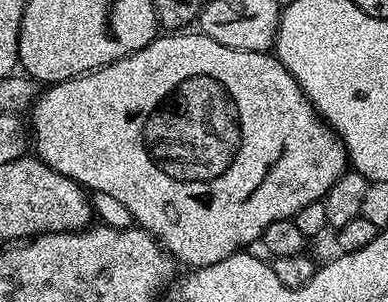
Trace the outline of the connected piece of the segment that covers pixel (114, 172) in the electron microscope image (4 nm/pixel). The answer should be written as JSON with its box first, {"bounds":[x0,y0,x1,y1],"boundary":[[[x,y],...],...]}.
{"bounds":[28,31,348,267],"boundary":[[[174,31],[169,35],[159,35],[148,47],[128,55],[124,59],[105,65],[92,73],[83,73],[73,81],[60,81],[49,86],[50,89],[34,101],[29,110],[28,133],[32,138],[32,149],[38,160],[48,167],[68,175],[68,179],[77,181],[87,190],[99,189],[106,197],[119,201],[141,228],[152,231],[153,236],[164,246],[167,253],[179,262],[187,261],[190,267],[201,267],[220,263],[233,253],[245,250],[250,244],[261,238],[262,230],[267,229],[274,221],[285,221],[293,218],[300,207],[320,201],[326,192],[347,172],[348,158],[346,145],[341,137],[326,124],[317,109],[314,108],[298,80],[282,66],[277,56],[269,52],[257,53],[224,47],[216,39],[206,36],[201,31]]]}

